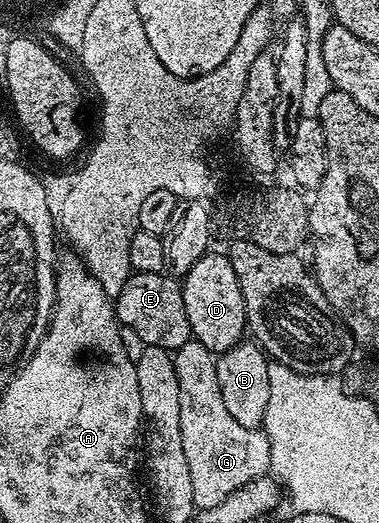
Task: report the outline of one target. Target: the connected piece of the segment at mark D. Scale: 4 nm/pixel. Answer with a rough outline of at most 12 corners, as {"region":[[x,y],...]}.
{"region":[[207,252],[180,285],[193,341],[221,356],[247,312],[229,257]]}

